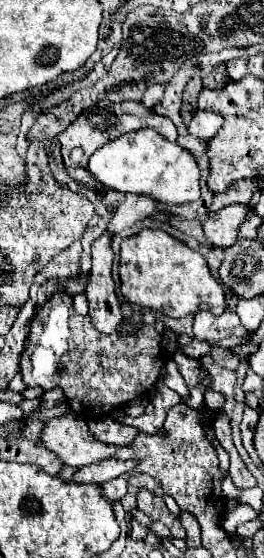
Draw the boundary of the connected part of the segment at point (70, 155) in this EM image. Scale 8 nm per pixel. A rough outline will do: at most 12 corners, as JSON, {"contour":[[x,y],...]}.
{"contour":[[97,101],[63,133],[65,167],[123,133],[151,127],[169,141],[177,127],[141,101]]}

